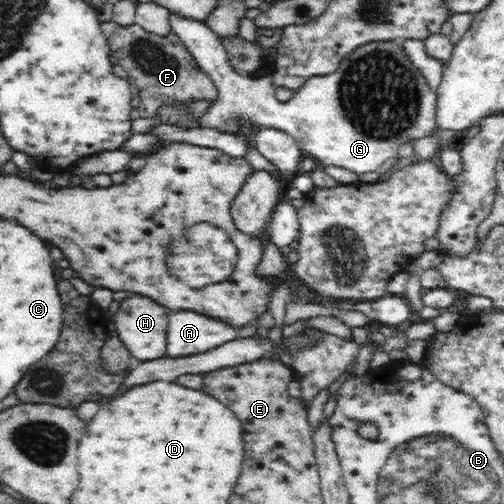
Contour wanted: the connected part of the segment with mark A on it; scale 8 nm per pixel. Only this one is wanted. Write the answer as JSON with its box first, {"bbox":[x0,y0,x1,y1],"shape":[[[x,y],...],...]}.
{"bbox":[166,311,239,358],"shape":[[[193,311],[169,312],[167,325],[166,356],[178,358],[178,356],[190,356],[190,354],[206,353],[208,350],[218,348],[224,343],[237,339],[239,331],[228,329],[228,326],[220,325],[220,322],[212,322],[212,317]]]}

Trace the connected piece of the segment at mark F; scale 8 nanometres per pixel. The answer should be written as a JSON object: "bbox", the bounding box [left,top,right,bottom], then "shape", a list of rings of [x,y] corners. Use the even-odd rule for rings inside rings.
{"bbox":[101,20,219,118],"shape":[[[112,20],[102,21],[101,29],[112,50],[116,65],[122,66],[132,78],[141,99],[137,109],[142,118],[152,118],[166,102],[209,101],[219,92],[212,78],[200,71],[192,53],[174,33],[162,35],[146,32],[135,22],[122,26]]]}

